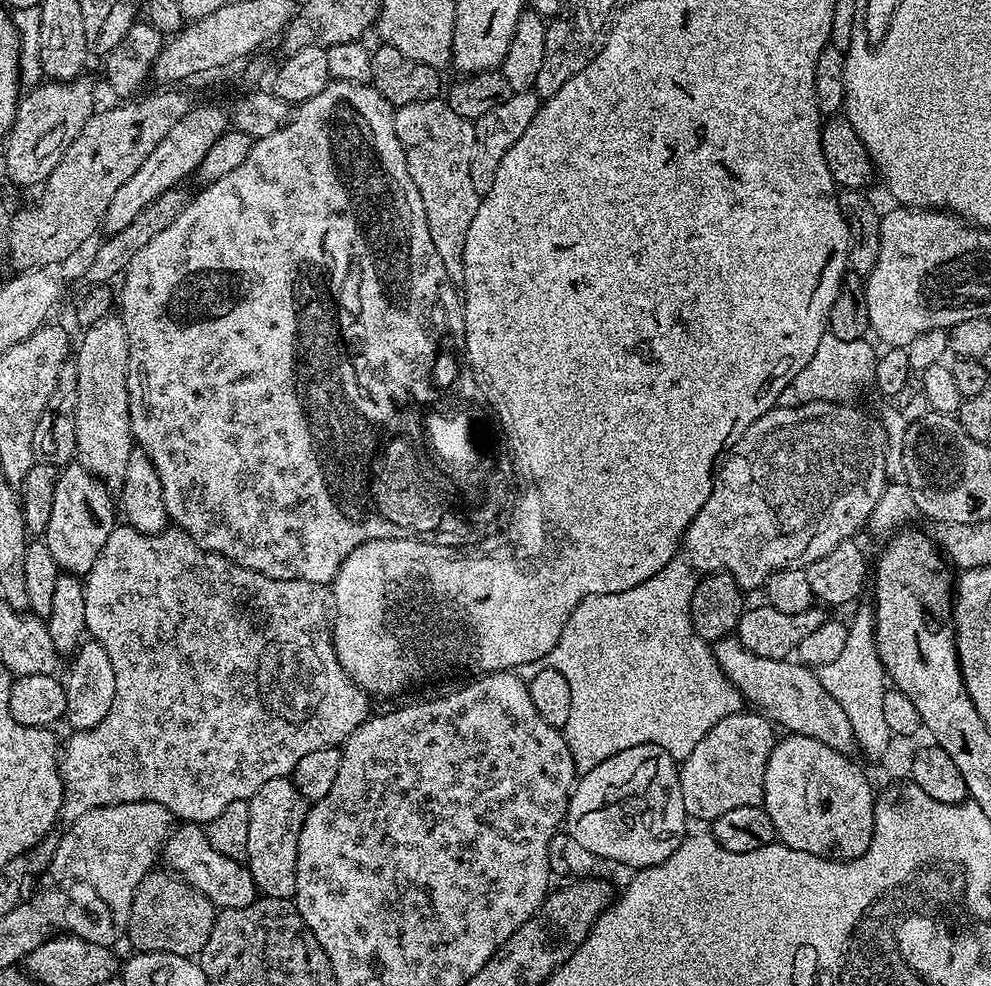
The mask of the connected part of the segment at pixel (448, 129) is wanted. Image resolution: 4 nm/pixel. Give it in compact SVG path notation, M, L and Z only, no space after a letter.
M437 98L410 102L406 106L396 108L394 130L398 134L398 142L402 142L410 178L414 178L414 186L418 186L418 194L422 194L422 206L426 210L426 226L430 226L430 239L434 241L434 247L442 257L442 266L446 266L446 274L450 274L453 284L463 285L466 234L470 231L470 222L474 222L474 214L478 214L482 195L478 190L474 190L474 181L470 179L470 166L474 162L476 149L475 123L462 118L448 103Z

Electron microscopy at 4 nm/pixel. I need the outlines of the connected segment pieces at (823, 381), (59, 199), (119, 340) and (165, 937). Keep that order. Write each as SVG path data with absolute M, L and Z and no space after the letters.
M825 333L818 342L818 348L814 352L814 358L810 360L795 376L792 383L792 392L801 403L814 401L830 401L841 403L851 399L850 397L865 381L872 377L876 368L877 351L873 350L867 339L843 341L835 338L832 333Z
M168 86L156 90L160 92L153 96L141 95L131 102L120 102L117 108L101 107L93 111L39 189L36 204L13 215L12 232L8 235L13 269L60 264L70 259L96 231L101 231L114 194L150 158L154 146L166 138L170 126L178 126L185 114L192 111L194 101L180 90Z
M109 314L89 328L83 329L84 337L80 345L74 348L76 365L76 460L91 476L97 476L108 485L109 489L119 489L126 474L126 462L130 462L130 454L134 447L132 427L130 426L130 402L128 401L128 339L126 326L119 315Z
M163 871L147 872L142 882L138 882L138 890L132 903L132 913L128 919L127 943L132 943L136 952L165 952L189 958L199 957L206 946L206 938L210 938L210 930L214 930L218 909L210 902L210 898L206 898L206 894L202 894L171 871Z

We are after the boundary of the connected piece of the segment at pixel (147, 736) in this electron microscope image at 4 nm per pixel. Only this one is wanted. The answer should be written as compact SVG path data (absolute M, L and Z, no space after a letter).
M117 526L110 534L110 538L106 538L106 546L102 546L102 554L98 554L98 562L94 562L92 569L88 571L87 576L83 577L84 593L86 594L86 632L91 639L99 640L101 646L106 650L106 654L110 654L110 666L114 666L114 702L110 706L110 714L106 714L106 718L102 718L102 722L98 722L98 726L94 726L85 732L73 731L72 737L68 741L63 741L60 757L60 777L64 783L64 810L62 813L65 821L71 822L79 818L82 814L86 814L86 810L98 810L102 806L114 806L115 804L129 804L130 802L158 802L162 806L166 806L166 810L171 812L173 817L180 822L191 822L197 826L208 824L214 818L218 818L218 814L222 814L222 810L226 810L226 806L230 806L230 802L238 802L239 800L249 801L252 795L258 790L258 786L266 786L266 782L270 782L270 778L278 778L279 776L291 777L294 766L298 766L301 758L306 758L306 754L310 754L310 750L322 750L323 748L334 748L343 745L350 734L354 734L354 730L358 730L358 726L362 726L364 721L370 715L368 703L370 697L368 693L356 685L355 682L346 674L346 670L342 670L342 666L338 662L338 654L334 650L334 642L332 641L332 621L330 615L330 604L317 585L306 582L305 580L279 580L278 578L270 578L261 572L250 570L246 566L238 566L238 562L234 562L230 558L226 558L217 552L208 552L205 548L200 548L198 542L194 542L194 538L190 538L190 534L183 532L181 528L169 526L164 531L151 536L150 534L142 534L138 530L127 526Z

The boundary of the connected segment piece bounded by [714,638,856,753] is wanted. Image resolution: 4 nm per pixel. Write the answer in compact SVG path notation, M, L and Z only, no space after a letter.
M735 638L715 641L714 655L722 674L740 691L741 697L747 703L749 700L752 703L749 705L767 716L773 725L781 729L784 727L785 733L814 738L830 746L830 750L842 753L856 748L854 730L846 718L846 712L838 706L838 702L834 702L834 698L830 698L830 694L826 694L813 669L791 659L758 658Z

